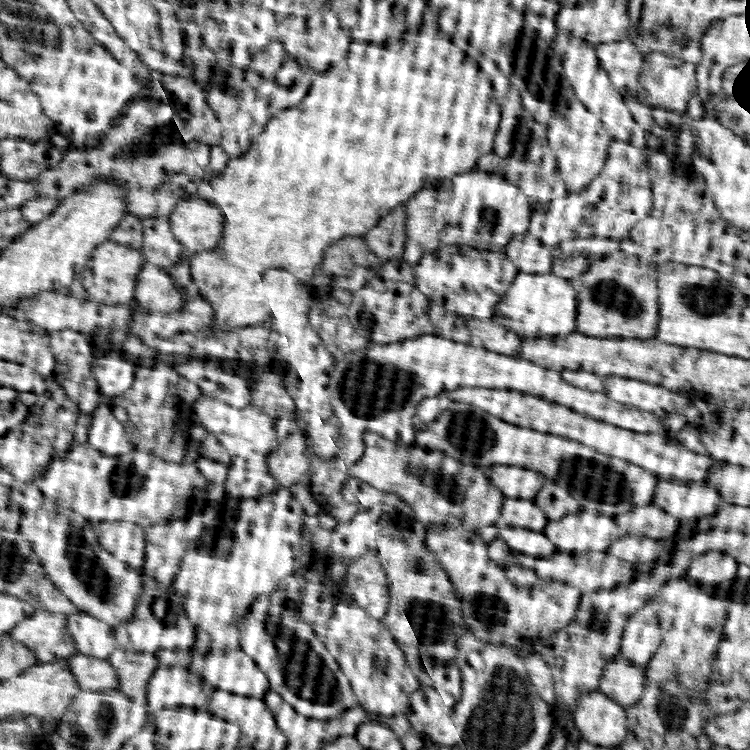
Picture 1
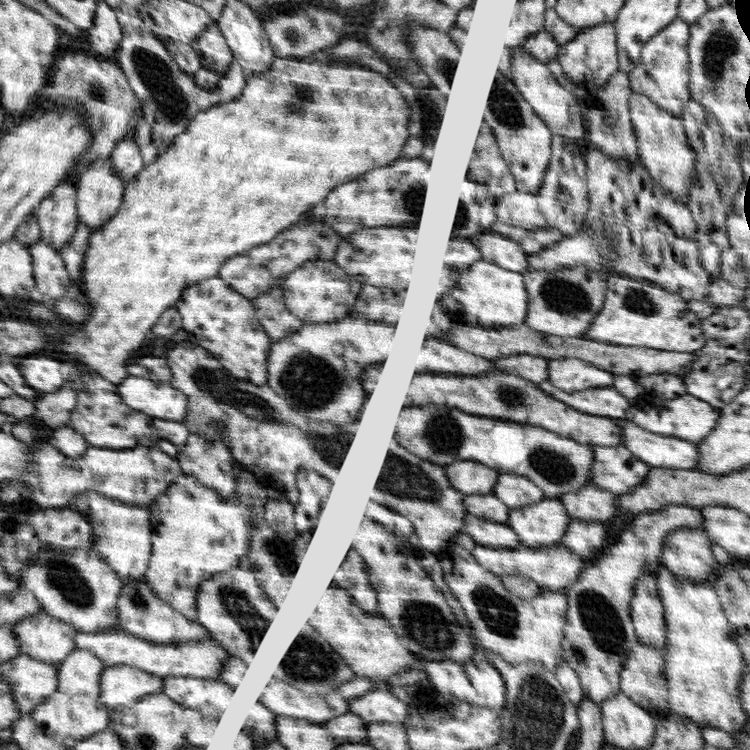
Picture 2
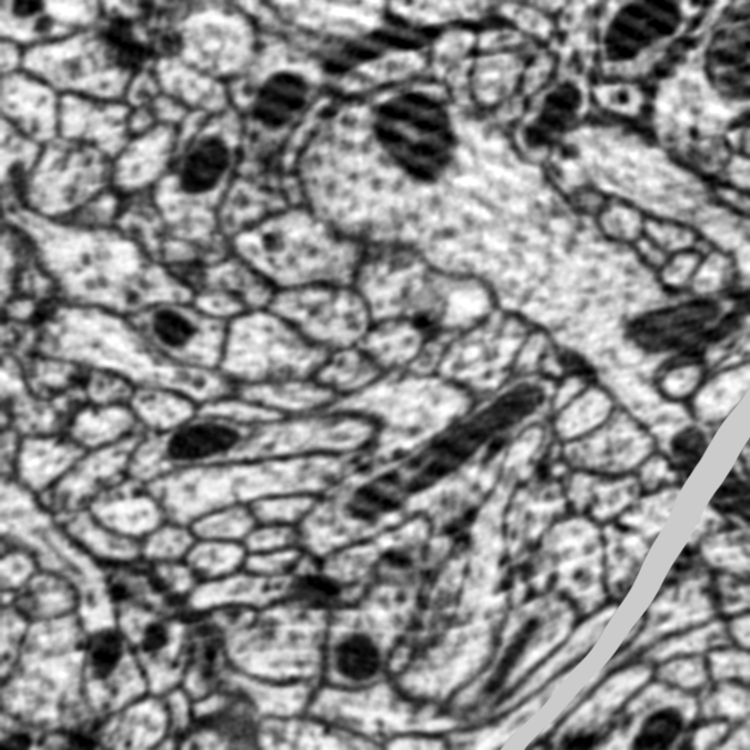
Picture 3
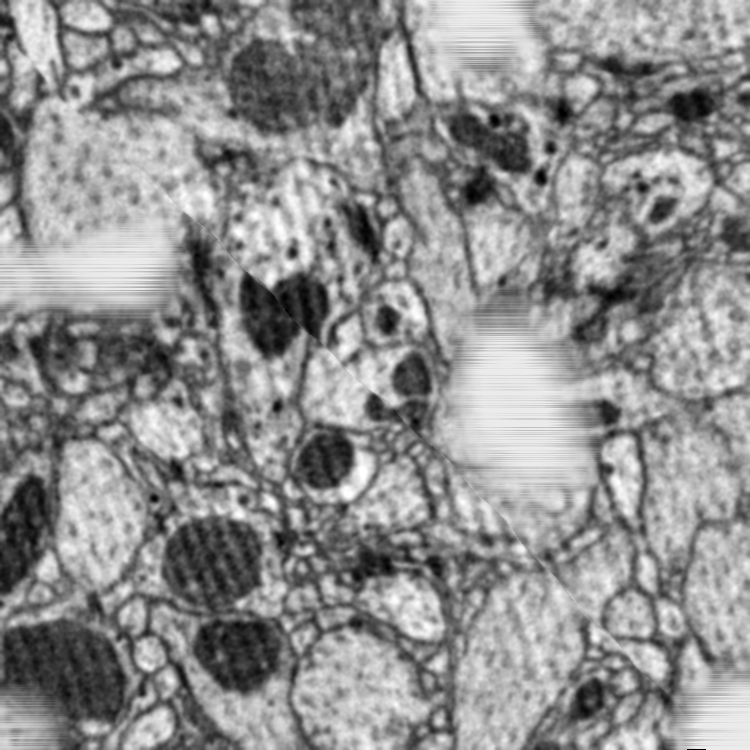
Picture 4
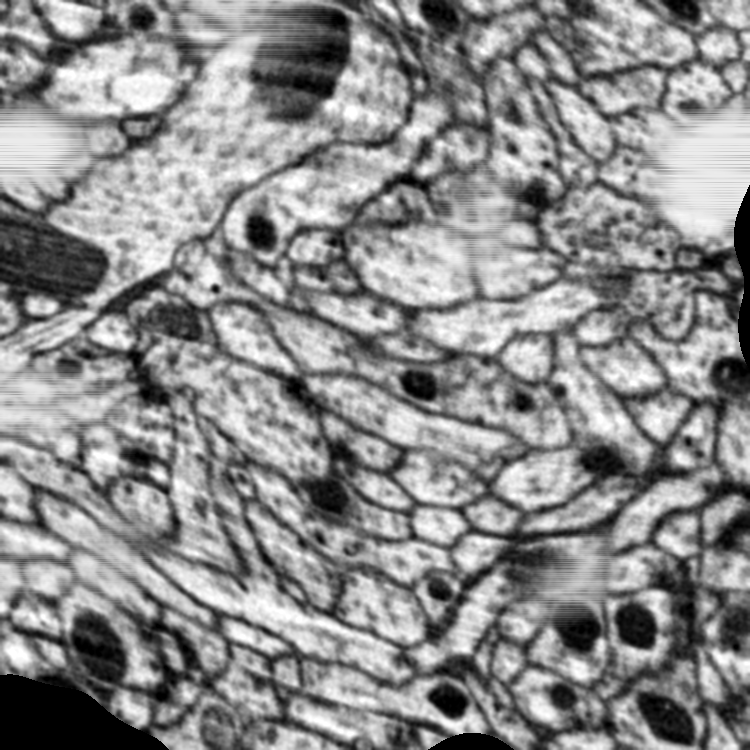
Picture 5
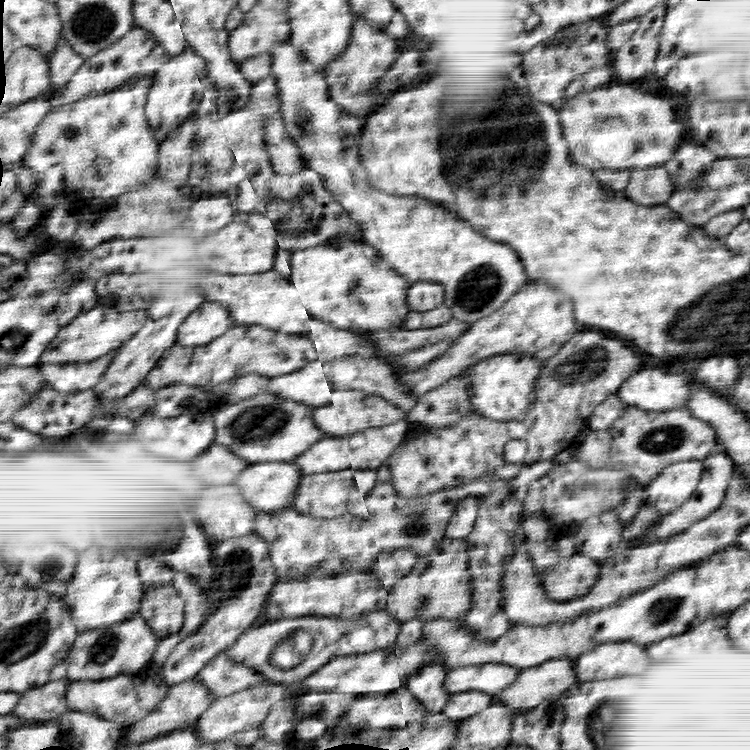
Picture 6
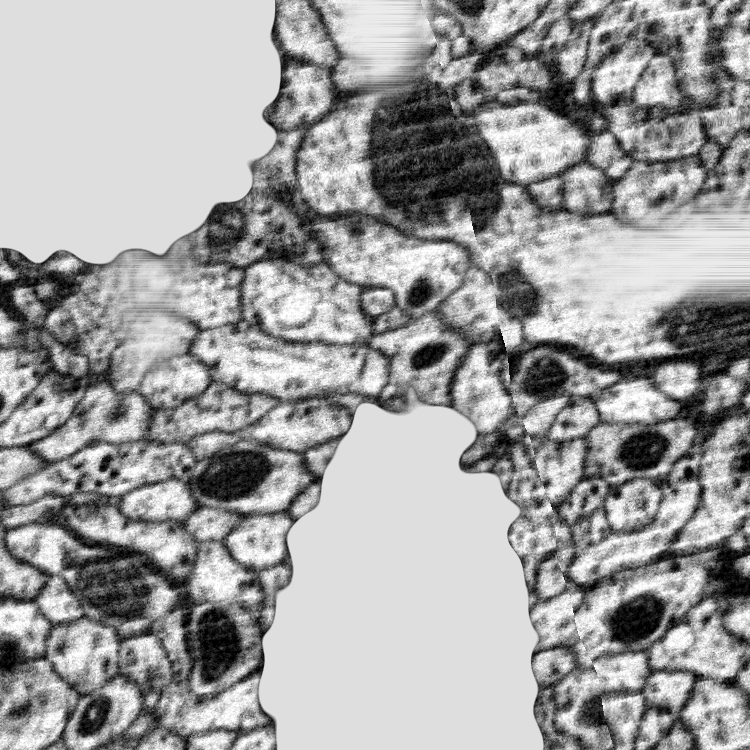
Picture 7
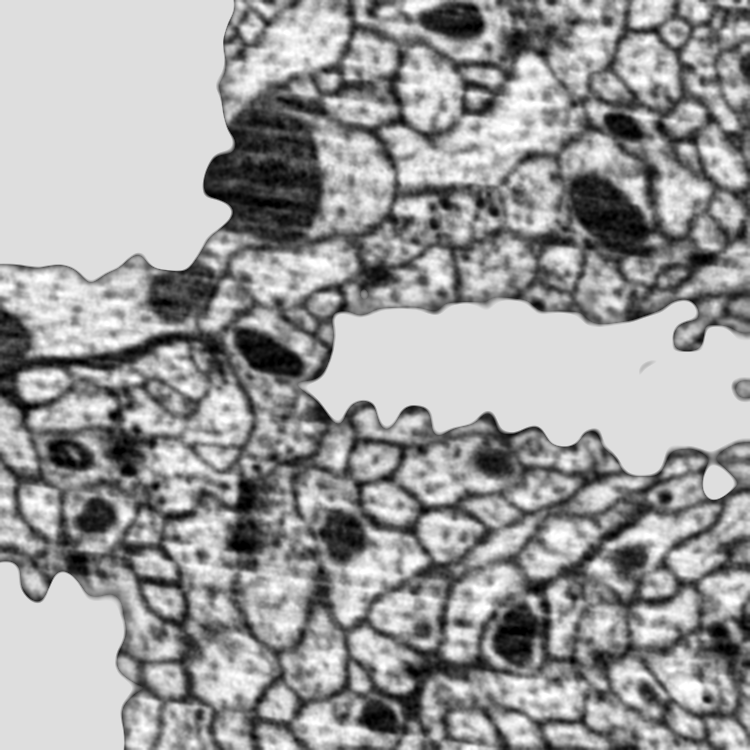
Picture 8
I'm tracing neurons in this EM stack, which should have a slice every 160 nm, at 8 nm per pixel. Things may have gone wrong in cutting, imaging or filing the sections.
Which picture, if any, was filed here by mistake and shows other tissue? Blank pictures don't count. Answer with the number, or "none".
4

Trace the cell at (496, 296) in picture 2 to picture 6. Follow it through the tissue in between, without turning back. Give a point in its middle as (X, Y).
(342, 283)

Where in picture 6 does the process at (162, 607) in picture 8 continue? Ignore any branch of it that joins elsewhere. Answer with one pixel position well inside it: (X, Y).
(567, 580)

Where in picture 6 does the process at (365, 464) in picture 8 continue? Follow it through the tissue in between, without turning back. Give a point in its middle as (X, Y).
(370, 448)

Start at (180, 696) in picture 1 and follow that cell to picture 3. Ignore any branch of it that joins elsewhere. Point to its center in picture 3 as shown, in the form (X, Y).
(686, 672)

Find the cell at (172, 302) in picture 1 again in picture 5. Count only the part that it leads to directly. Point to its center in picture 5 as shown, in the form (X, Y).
(51, 184)

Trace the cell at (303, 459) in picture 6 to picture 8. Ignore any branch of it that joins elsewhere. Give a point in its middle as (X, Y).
(387, 502)

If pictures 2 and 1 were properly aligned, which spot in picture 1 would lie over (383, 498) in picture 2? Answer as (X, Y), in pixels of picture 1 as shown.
(391, 488)

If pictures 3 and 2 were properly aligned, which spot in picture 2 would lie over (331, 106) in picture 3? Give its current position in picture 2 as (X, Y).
(355, 78)

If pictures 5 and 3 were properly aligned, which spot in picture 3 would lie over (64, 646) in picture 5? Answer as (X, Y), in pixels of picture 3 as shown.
(701, 728)

